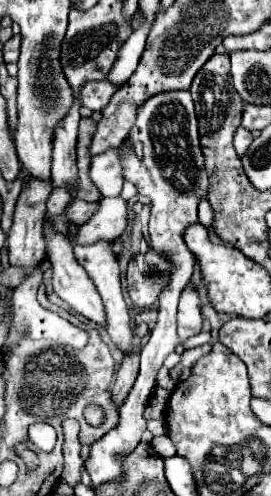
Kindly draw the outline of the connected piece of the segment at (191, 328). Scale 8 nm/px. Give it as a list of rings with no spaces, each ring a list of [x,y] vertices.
[[[185,288],[179,300],[179,312],[177,312],[177,334],[179,340],[185,342],[187,338],[201,332],[201,302],[199,296],[193,292],[193,288]]]

